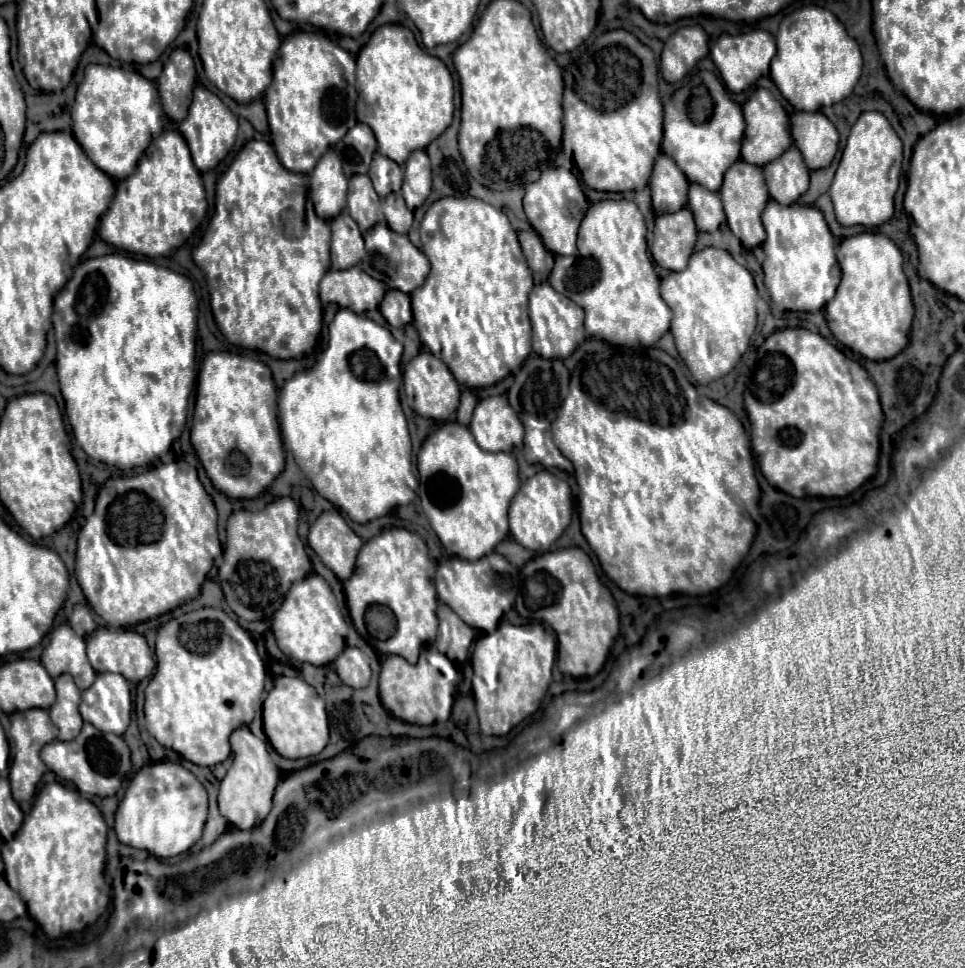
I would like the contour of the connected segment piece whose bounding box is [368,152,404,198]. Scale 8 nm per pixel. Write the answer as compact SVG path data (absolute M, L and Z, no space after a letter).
M376 152L372 160L372 168L370 168L370 180L378 192L380 198L386 198L391 192L398 192L404 180L404 174L401 177L393 177L392 168L398 168L393 160L388 160L386 156Z

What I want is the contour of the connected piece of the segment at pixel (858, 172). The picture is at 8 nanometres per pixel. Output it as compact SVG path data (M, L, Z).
M862 112L850 130L848 144L838 164L830 198L842 226L878 226L894 214L894 194L902 164L902 142L880 112Z

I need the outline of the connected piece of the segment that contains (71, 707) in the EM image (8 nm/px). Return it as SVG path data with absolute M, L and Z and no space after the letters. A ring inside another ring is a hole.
M62 674L56 678L56 694L56 702L48 708L48 714L58 728L58 738L74 740L80 734L82 716L78 712L80 690L70 674Z

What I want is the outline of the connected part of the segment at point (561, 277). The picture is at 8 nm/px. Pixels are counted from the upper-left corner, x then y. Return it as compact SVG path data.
M602 200L592 204L578 230L578 250L574 256L556 256L550 284L586 312L586 332L610 344L654 346L670 328L672 310L660 296L660 280L648 256L647 227L638 206L630 200Z

